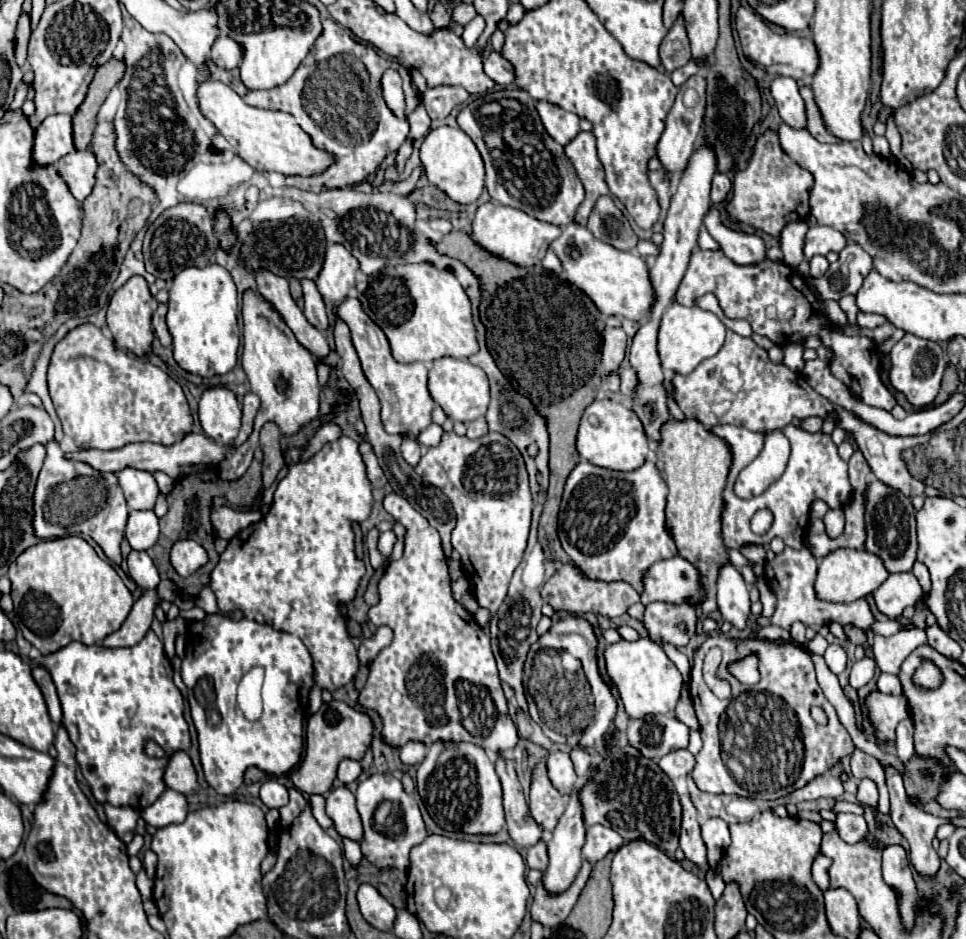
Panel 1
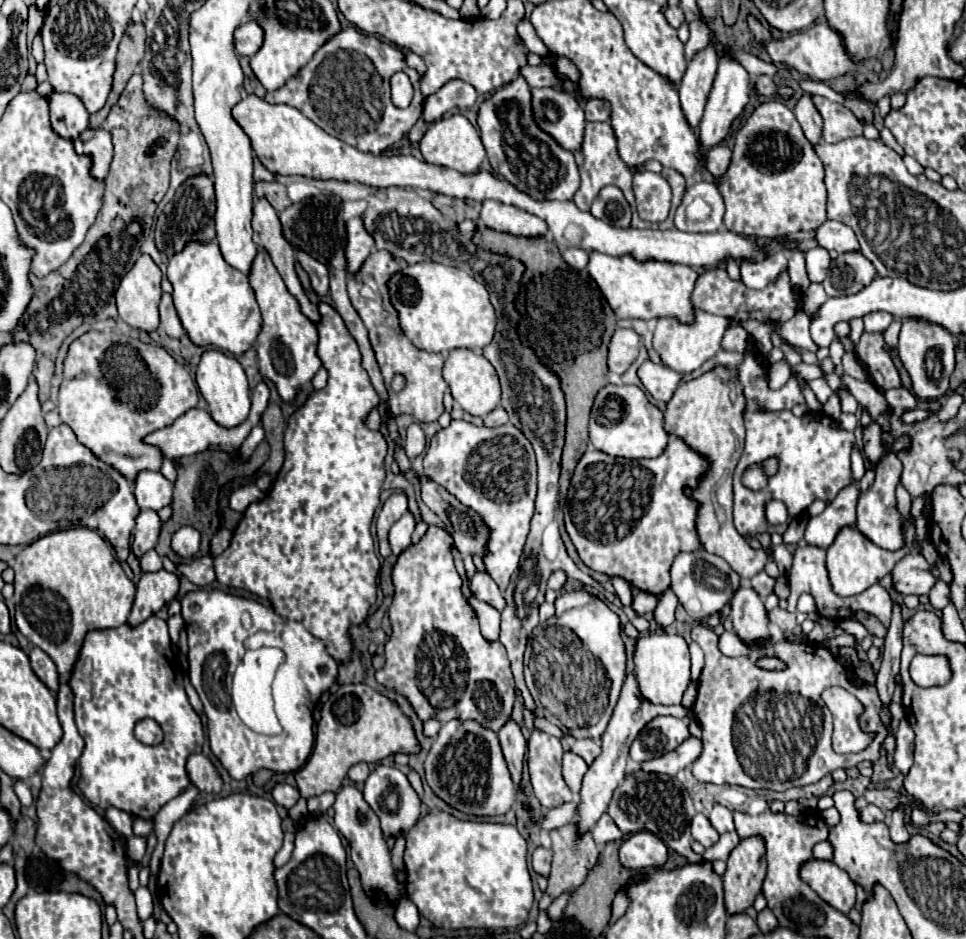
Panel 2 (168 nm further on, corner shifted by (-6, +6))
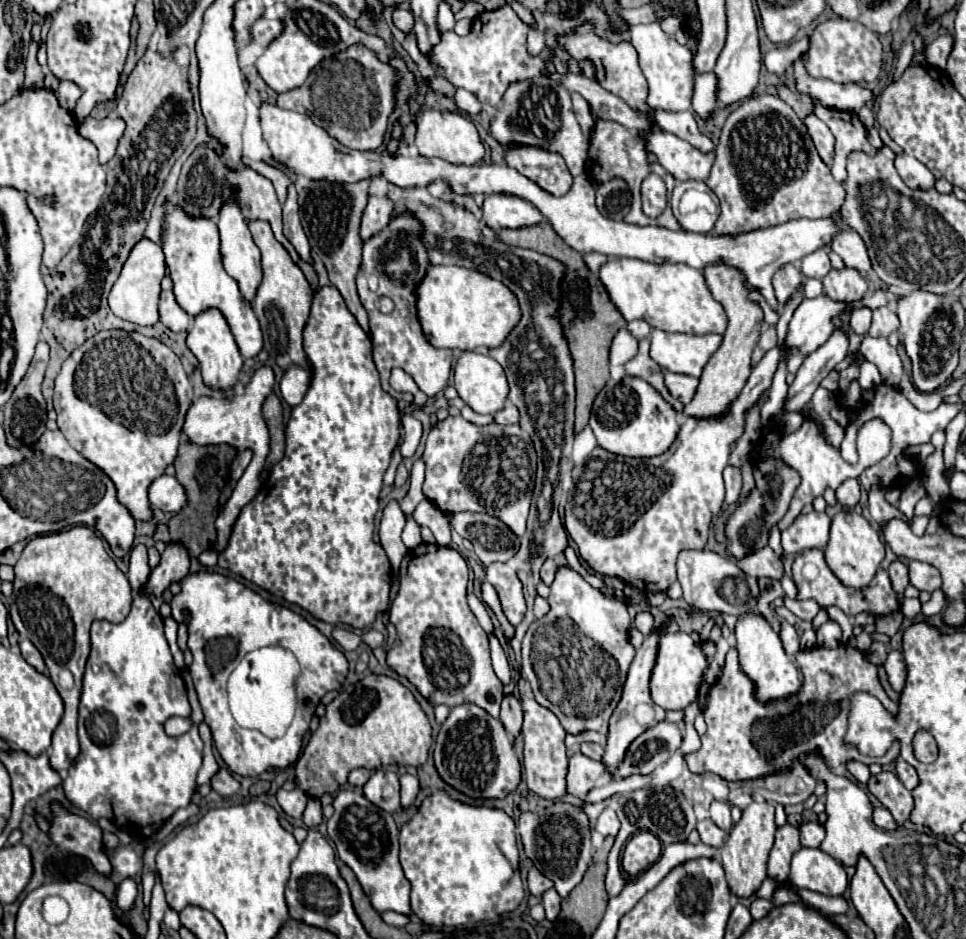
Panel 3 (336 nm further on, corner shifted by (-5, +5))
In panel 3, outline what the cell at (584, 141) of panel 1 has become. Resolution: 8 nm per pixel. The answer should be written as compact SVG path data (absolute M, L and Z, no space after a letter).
M597 121L597 123L595 123L595 129L593 129L593 135L591 135L587 171L589 171L591 179L593 179L595 183L599 183L599 185L605 183L605 181L611 181L611 179L615 179L615 177L623 179L623 181L629 185L632 193L632 201L630 212L624 218L627 223L635 223L635 225L659 225L659 227L667 227L667 229L673 229L673 231L679 231L679 229L681 229L679 223L675 223L675 217L673 217L671 213L663 213L663 215L657 217L657 219L649 219L649 217L641 211L641 207L639 207L639 185L641 185L643 177L647 177L649 173L657 173L657 175L665 181L669 193L673 191L673 187L675 187L675 183L677 183L675 177L673 177L669 171L665 171L659 163L647 163L647 151L645 151L645 147L643 147L643 137L641 137L641 135L631 133L629 129L625 129L625 127L619 125L619 123Z

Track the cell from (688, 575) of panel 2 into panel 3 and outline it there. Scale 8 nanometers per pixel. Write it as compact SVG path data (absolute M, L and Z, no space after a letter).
M681 551L677 559L677 577L683 587L683 599L691 609L707 613L729 613L735 617L757 609L759 587L755 577L747 577L731 559L711 551Z

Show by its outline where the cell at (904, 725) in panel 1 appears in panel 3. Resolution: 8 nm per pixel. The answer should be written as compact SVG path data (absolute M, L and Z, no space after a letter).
M897 759L895 763L897 763L897 777L899 777L899 779L901 779L901 783L911 791L911 789L915 787L915 783L919 781L919 779L917 779L915 769L913 769L909 763L905 763L903 759Z

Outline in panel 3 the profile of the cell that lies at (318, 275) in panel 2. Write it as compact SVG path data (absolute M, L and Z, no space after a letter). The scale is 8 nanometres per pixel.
M291 185L289 187L289 197L283 205L283 229L285 229L285 237L293 243L293 247L297 249L299 257L307 263L313 265L313 257L311 257L311 249L309 249L309 243L307 243L307 237L301 229L301 223L299 223L299 215L297 215L299 207L297 207L297 197L295 197L295 187Z

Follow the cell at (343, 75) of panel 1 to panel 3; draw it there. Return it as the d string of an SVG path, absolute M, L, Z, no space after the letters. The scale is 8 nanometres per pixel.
M357 43L345 51L323 59L311 69L307 81L277 97L277 107L307 113L315 125L323 127L333 139L349 149L375 151L383 145L389 125L389 115L397 105L397 69L379 61L377 53Z

